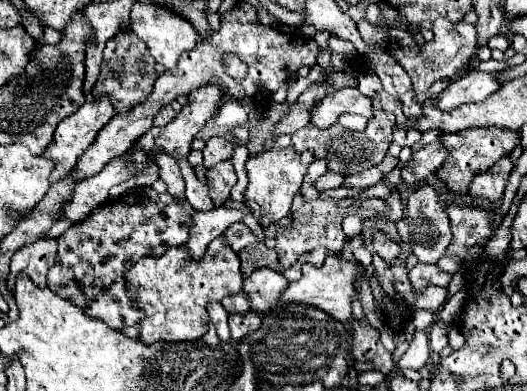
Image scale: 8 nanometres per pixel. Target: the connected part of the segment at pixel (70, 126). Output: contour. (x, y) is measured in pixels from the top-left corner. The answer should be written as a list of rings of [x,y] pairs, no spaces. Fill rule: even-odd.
[[[100,96],[94,102],[84,102],[72,116],[64,118],[56,132],[54,132],[54,140],[50,142],[50,146],[44,150],[44,156],[54,160],[54,170],[50,176],[50,182],[56,182],[60,178],[64,178],[64,174],[68,174],[68,170],[74,168],[76,160],[80,158],[80,154],[84,154],[84,150],[96,140],[96,134],[112,120],[112,116],[116,114],[116,108],[112,104],[112,100],[108,96]]]

